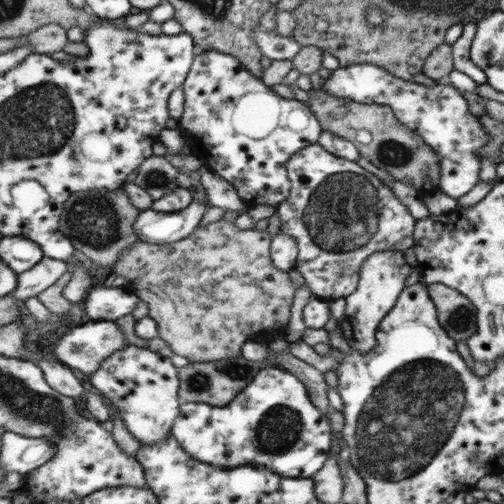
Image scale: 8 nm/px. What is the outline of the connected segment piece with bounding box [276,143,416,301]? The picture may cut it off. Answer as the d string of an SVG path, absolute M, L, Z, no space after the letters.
M314 143L313 145L308 145L306 148L299 150L296 154L290 157L290 161L287 165L288 179L291 183L289 196L286 198L285 202L280 203L277 206L277 213L280 217L280 222L282 223L280 232L292 237L298 244L298 258L295 262L294 268L302 274L305 280L305 284L310 288L313 296L315 298L320 298L322 300L334 300L340 298L346 298L349 294L352 294L356 290L356 286L359 280L359 269L374 252L384 252L402 250L405 251L413 246L413 233L415 230L415 218L410 215L410 212L406 209L406 206L395 196L395 193L385 185L382 180L379 180L374 174L370 174L368 170L360 167L357 162L351 162L348 159L340 158L322 148L320 143Z

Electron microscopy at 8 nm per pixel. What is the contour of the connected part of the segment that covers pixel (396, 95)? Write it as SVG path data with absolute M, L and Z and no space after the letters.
M354 63L354 66L338 67L324 80L322 90L332 96L348 98L362 104L382 104L389 106L396 118L414 133L422 137L441 160L438 190L456 200L465 196L480 181L479 173L482 156L477 149L490 140L488 133L467 106L468 101L461 92L448 82L438 82L433 87L404 80L382 70L375 63Z

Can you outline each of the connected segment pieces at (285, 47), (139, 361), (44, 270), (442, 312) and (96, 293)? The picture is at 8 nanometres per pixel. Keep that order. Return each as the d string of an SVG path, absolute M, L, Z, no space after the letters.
M262 24L252 30L258 47L264 56L272 60L292 60L302 45L293 37L278 36L274 31L268 31Z
M128 344L100 363L96 372L91 374L91 385L110 400L113 408L118 408L124 426L140 445L153 446L170 436L179 413L181 403L178 399L180 382L177 371L169 357Z
M43 256L30 270L18 275L17 286L12 292L14 301L22 307L29 298L37 297L52 286L66 271L68 264L63 260Z
M442 283L430 284L426 291L434 302L440 326L450 338L467 340L476 332L477 311L466 296Z
M93 287L84 300L85 313L92 321L116 321L134 311L141 299L123 287Z

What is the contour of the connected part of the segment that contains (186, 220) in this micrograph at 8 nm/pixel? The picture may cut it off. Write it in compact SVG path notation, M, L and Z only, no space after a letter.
M205 190L195 194L191 204L177 213L162 213L149 209L134 220L139 241L152 245L166 245L187 238L199 226L209 209Z

